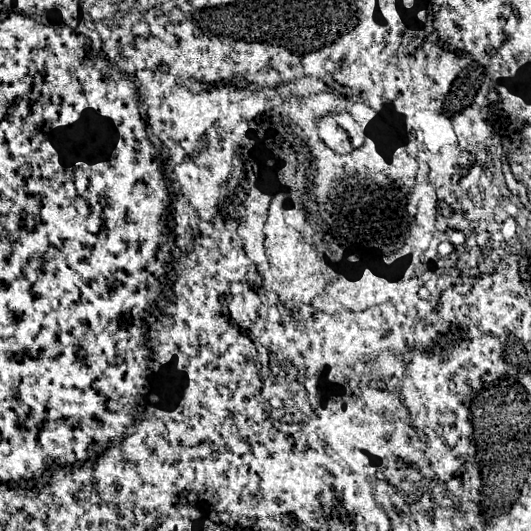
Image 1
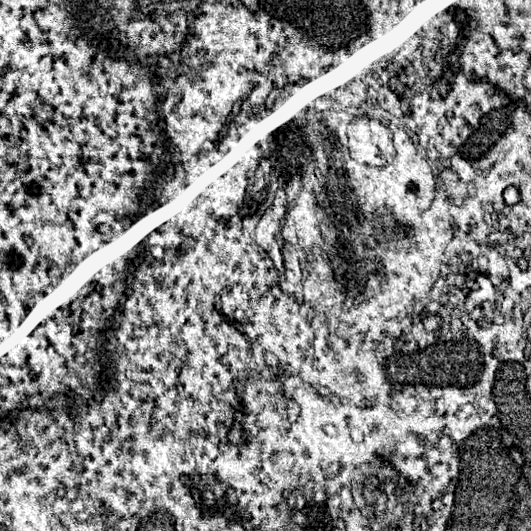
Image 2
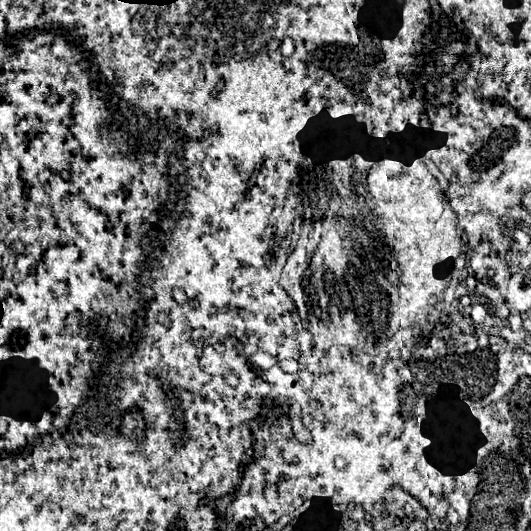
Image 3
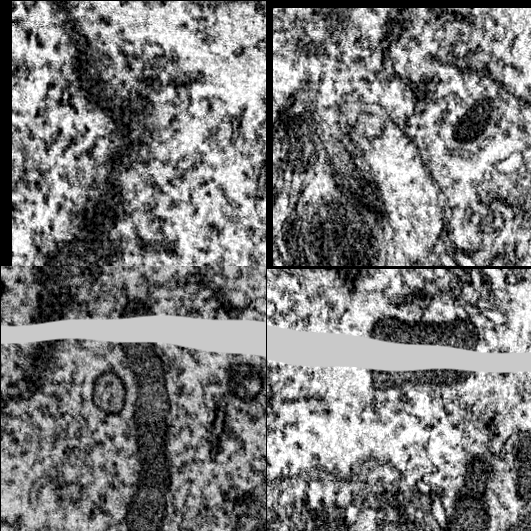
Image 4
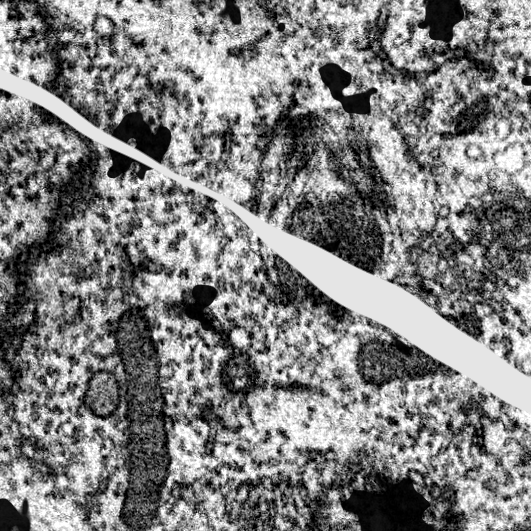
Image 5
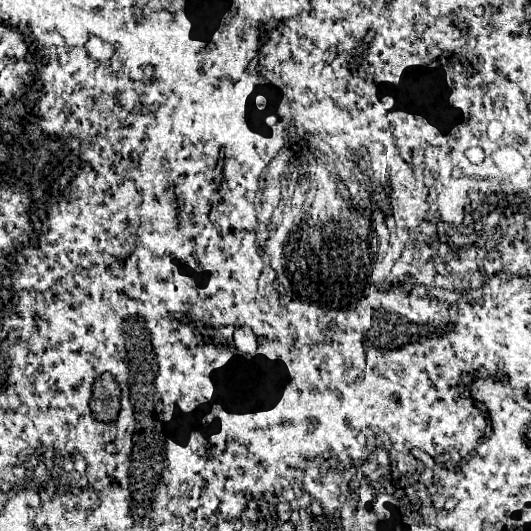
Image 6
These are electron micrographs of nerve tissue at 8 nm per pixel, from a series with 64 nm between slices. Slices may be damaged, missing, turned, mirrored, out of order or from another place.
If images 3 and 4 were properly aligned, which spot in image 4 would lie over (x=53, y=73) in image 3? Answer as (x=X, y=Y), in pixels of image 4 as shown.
(x=38, y=9)

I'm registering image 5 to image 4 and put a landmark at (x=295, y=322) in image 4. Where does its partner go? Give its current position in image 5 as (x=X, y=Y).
(x=286, y=350)

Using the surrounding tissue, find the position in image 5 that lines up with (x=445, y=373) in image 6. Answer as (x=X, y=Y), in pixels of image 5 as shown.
(x=436, y=397)

